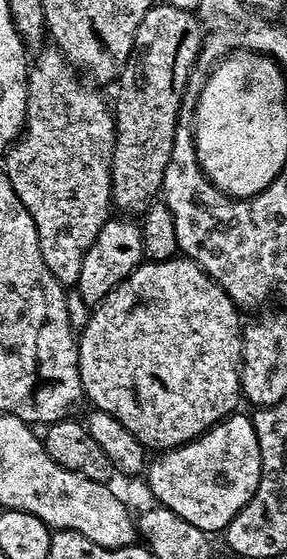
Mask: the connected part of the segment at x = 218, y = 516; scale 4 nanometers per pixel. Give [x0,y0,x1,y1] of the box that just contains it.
[144,411,262,535]

